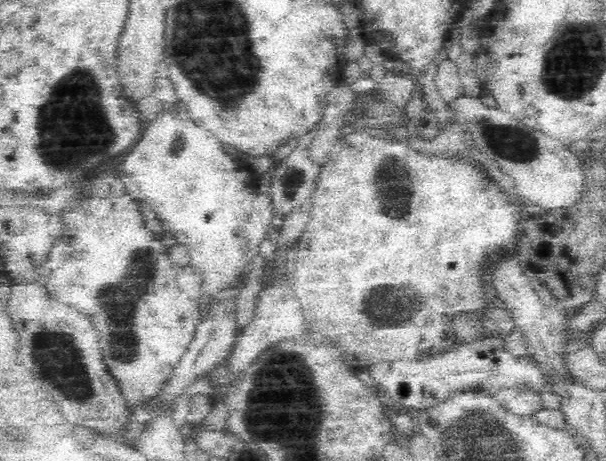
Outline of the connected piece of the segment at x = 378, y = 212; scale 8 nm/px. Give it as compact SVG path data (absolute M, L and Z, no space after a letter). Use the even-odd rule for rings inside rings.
M349 130L341 133L332 144L327 145L320 152L320 164L314 191L310 195L309 222L302 231L301 238L294 243L291 256L283 257L295 258L297 256L297 260L292 260L293 279L295 280L292 287L295 288L295 294L301 302L301 309L305 312L305 318L311 322L313 330L319 330L321 334L333 338L336 346L343 350L342 357L345 364L359 371L380 361L415 361L422 360L424 356L427 358L427 376L477 376L477 370L481 372L489 368L491 358L487 360L489 354L483 354L487 352L487 348L483 348L483 344L476 343L465 343L467 346L463 346L460 329L465 318L469 316L495 320L499 313L495 297L489 292L491 286L489 282L485 282L485 265L490 265L495 259L502 258L512 251L517 242L515 238L517 238L517 226L519 226L519 214L515 216L515 212L519 212L519 208L526 210L524 206L515 208L511 204L511 202L519 201L513 200L514 195L503 179L475 154L466 153L456 158L447 157L445 154L425 154L412 149L406 137L389 137L384 133L371 133L370 131Z

